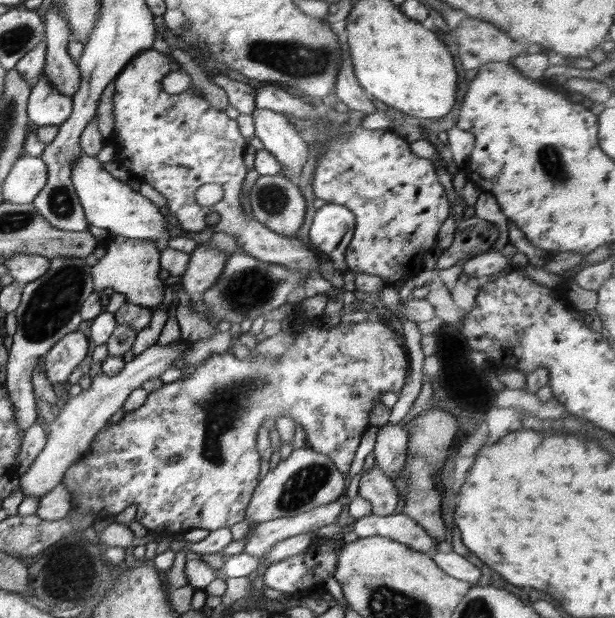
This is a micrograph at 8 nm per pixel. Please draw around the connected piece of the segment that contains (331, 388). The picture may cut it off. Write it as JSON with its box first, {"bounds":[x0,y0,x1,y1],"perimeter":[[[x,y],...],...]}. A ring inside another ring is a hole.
{"bounds":[62,311,410,538],"perimeter":[[[302,311],[294,312],[300,314],[300,320],[295,320],[295,325],[290,334],[294,336],[294,344],[290,344],[290,349],[282,353],[280,357],[272,355],[258,355],[258,357],[248,357],[238,359],[231,350],[222,354],[212,354],[204,359],[200,366],[194,369],[192,374],[177,379],[170,383],[164,383],[162,388],[147,395],[146,401],[138,408],[131,408],[130,412],[116,424],[109,423],[100,430],[93,439],[89,450],[85,456],[76,461],[66,472],[62,483],[73,498],[72,509],[80,514],[80,518],[86,515],[92,515],[95,519],[105,516],[115,517],[120,514],[130,504],[137,504],[138,524],[142,524],[148,531],[157,533],[158,538],[172,537],[177,533],[184,534],[193,528],[203,528],[207,531],[216,530],[222,527],[231,527],[233,524],[245,520],[246,507],[252,498],[254,489],[258,484],[260,472],[261,453],[257,449],[257,434],[264,424],[264,420],[276,420],[280,416],[288,416],[296,425],[302,426],[307,436],[307,445],[310,449],[326,454],[336,468],[342,473],[348,473],[350,464],[354,460],[356,449],[362,440],[362,435],[367,431],[369,425],[370,412],[376,405],[381,404],[381,397],[386,392],[398,394],[401,388],[405,386],[405,380],[410,368],[408,351],[397,340],[398,334],[390,329],[382,320],[358,322],[356,324],[344,324],[342,321],[332,330],[326,330],[320,321],[309,320],[302,314]],[[179,456],[176,462],[171,461],[171,457]]]}

